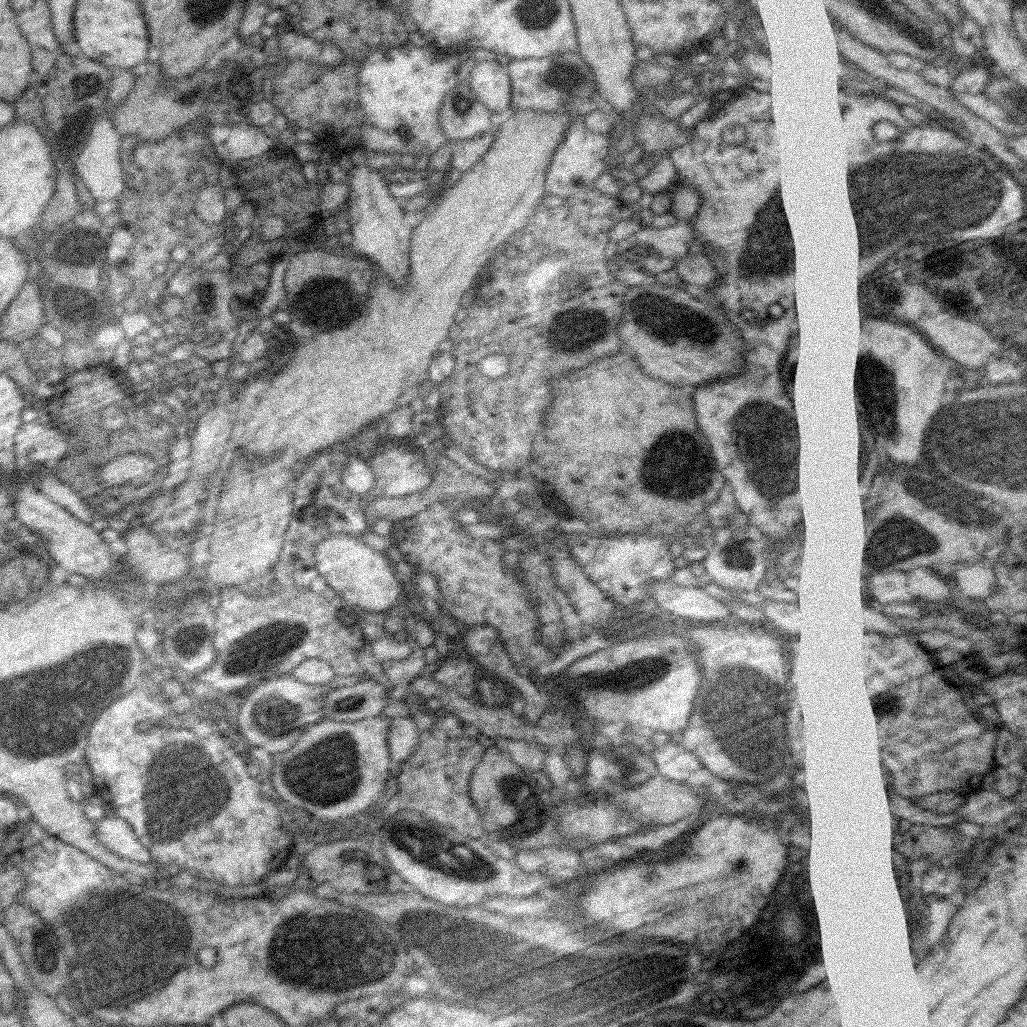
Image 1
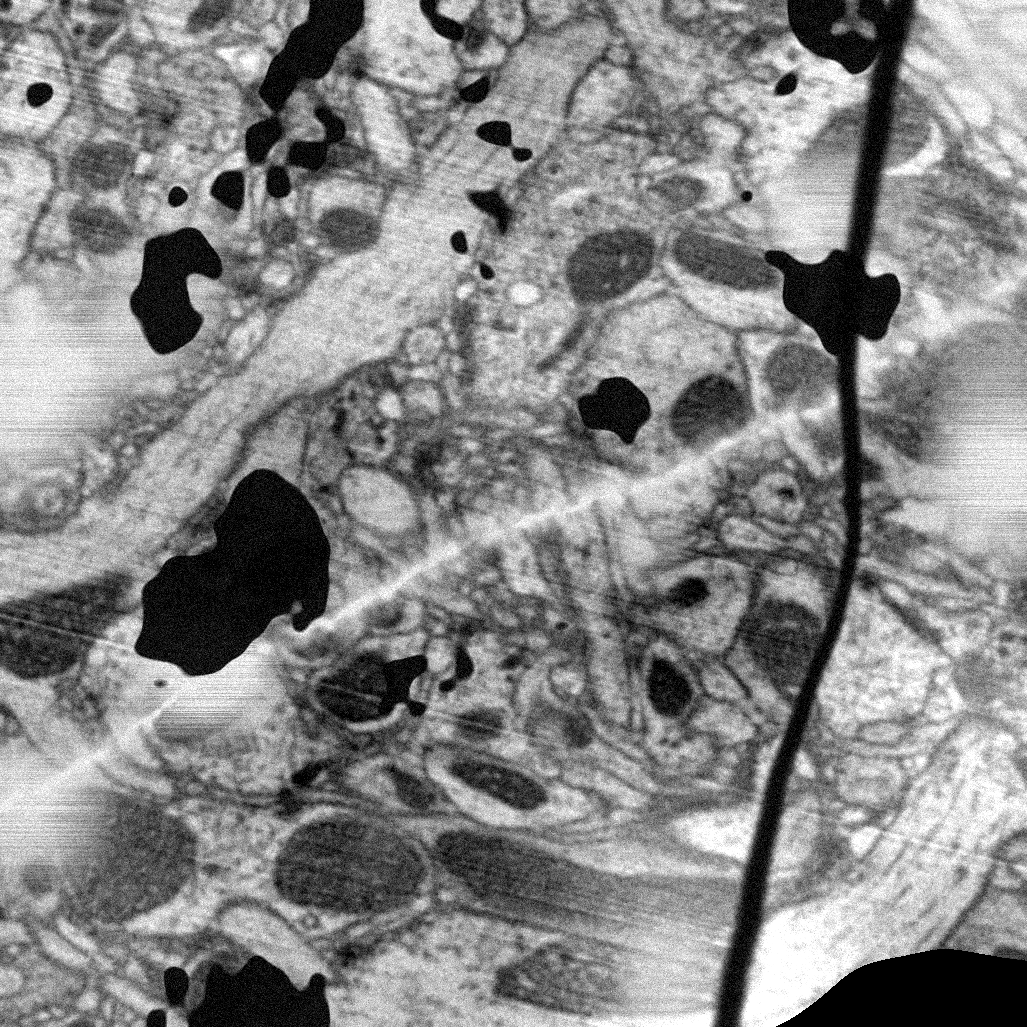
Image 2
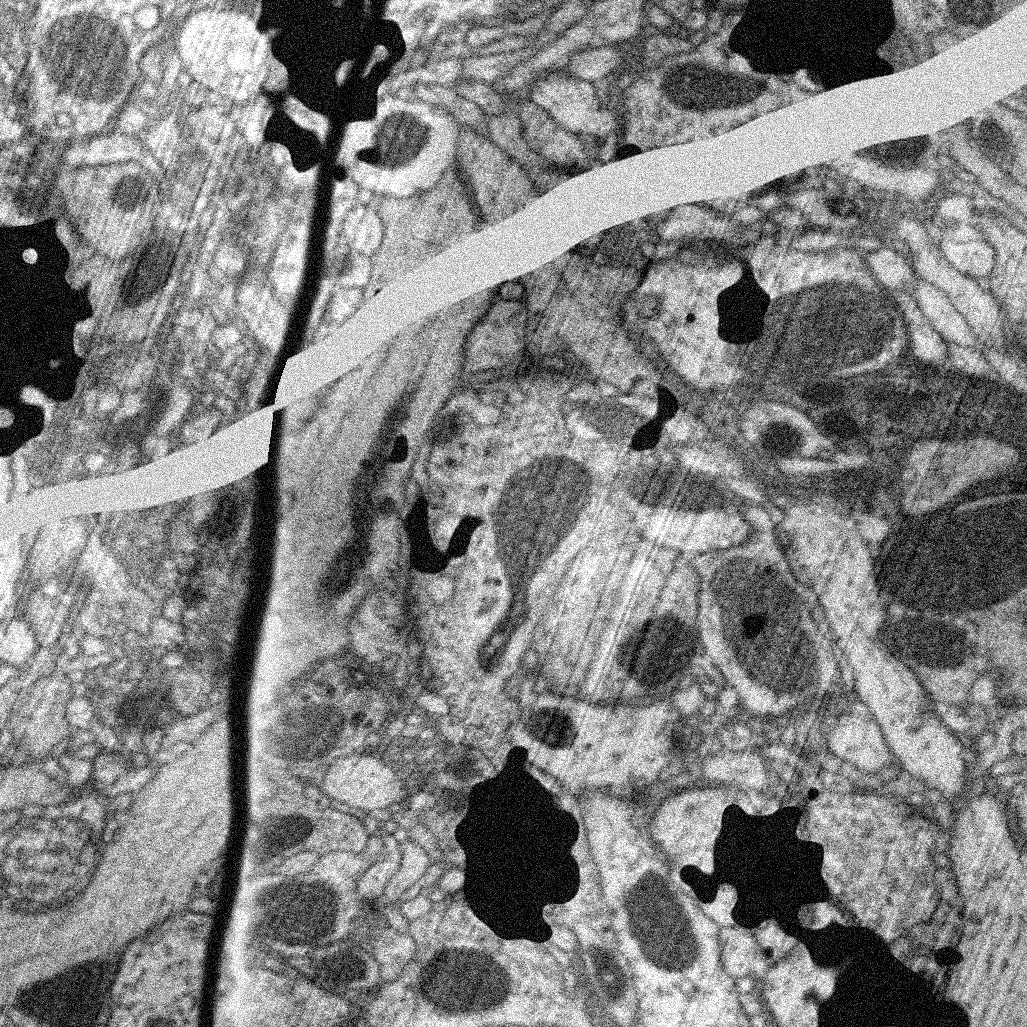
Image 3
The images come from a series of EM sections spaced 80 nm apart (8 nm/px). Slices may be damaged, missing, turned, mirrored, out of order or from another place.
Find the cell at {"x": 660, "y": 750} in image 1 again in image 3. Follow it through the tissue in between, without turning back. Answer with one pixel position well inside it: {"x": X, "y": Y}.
{"x": 722, "y": 904}

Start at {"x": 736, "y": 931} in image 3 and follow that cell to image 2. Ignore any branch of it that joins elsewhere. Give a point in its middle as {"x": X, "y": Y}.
{"x": 726, "y": 721}

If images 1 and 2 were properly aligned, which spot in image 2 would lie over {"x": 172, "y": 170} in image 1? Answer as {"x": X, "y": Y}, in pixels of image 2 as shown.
{"x": 185, "y": 91}

